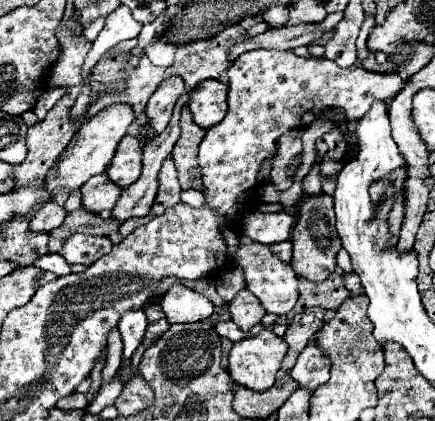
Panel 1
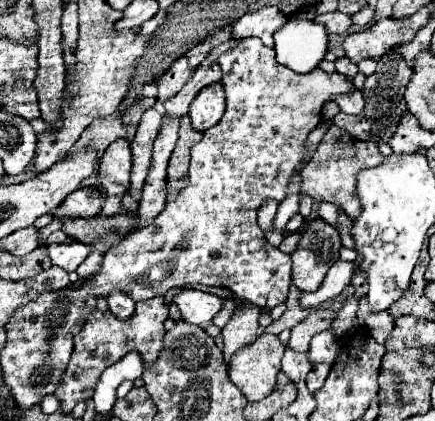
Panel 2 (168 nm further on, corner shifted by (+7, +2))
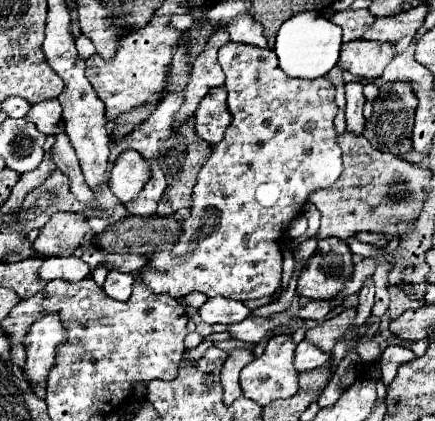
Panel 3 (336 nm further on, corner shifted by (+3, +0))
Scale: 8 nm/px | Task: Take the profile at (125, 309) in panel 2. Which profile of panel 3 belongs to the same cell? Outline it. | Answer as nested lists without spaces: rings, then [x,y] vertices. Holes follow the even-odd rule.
[[[112,269],[102,285],[104,293],[116,301],[124,301],[130,297],[132,293],[132,283],[134,283],[134,275],[132,273],[122,273]]]

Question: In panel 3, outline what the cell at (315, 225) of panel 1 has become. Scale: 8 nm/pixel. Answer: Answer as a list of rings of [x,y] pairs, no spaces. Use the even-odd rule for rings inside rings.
[[[336,237],[320,239],[318,251],[300,273],[296,293],[308,299],[332,299],[342,291],[352,271],[354,261],[350,247]]]

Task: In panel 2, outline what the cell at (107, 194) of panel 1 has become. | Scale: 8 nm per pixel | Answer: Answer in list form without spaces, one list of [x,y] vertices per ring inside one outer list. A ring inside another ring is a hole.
[[[80,187],[76,191],[72,191],[70,197],[66,197],[66,201],[60,205],[60,209],[52,211],[54,217],[66,221],[66,219],[88,219],[88,217],[96,217],[100,215],[100,209],[104,205],[104,195],[100,193],[98,187]]]

